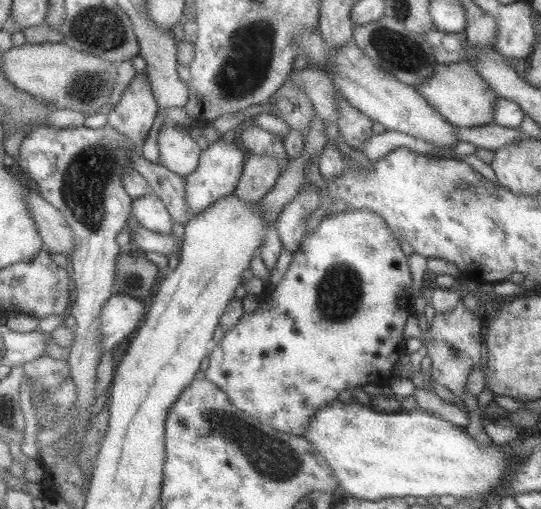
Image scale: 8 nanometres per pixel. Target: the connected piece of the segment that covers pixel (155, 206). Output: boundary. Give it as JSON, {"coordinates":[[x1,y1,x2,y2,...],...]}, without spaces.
{"coordinates":[[154,193,133,201,133,215,146,229,161,234,172,233,174,218,162,198]]}

